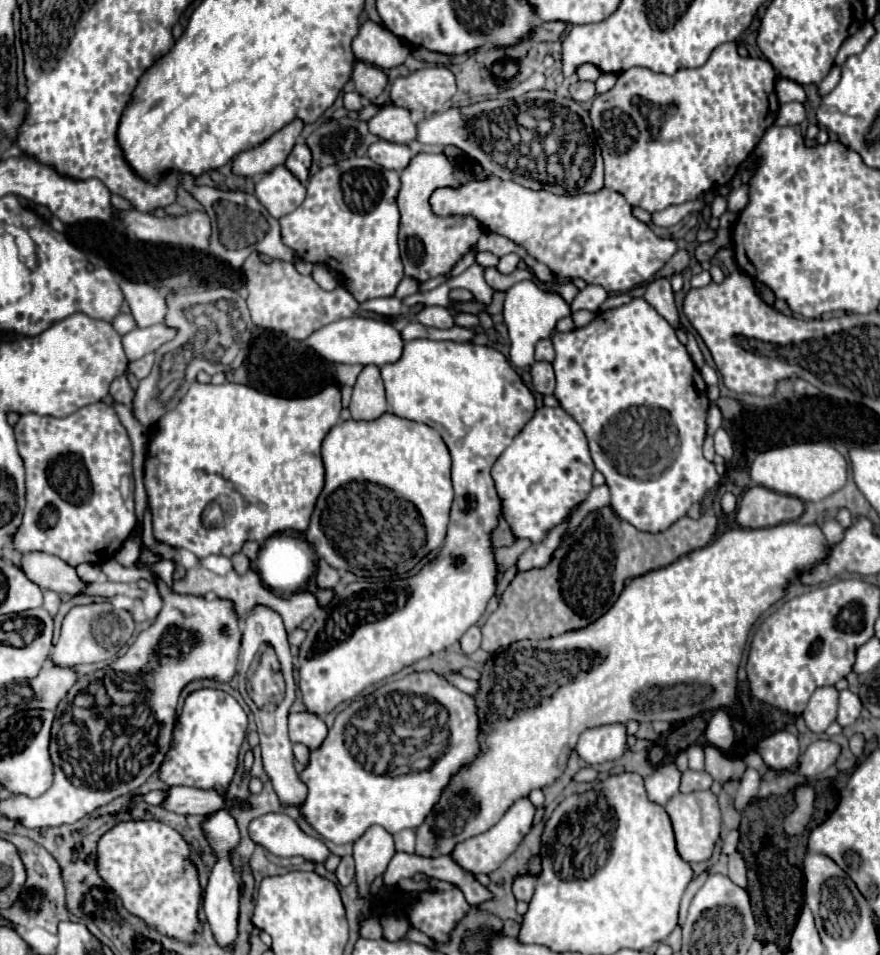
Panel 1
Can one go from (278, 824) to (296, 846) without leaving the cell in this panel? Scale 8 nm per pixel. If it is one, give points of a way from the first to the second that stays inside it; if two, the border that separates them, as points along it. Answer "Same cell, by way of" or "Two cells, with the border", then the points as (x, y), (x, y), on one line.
Same cell, by way of (291, 827)

